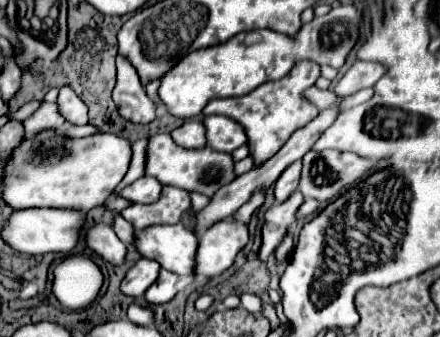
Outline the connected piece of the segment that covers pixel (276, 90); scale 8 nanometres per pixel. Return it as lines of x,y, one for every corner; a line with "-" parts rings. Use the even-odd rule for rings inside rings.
301,61
297,68
293,68
283,80
279,82
267,82
265,86
259,86
257,90
249,92
247,96
239,96
239,98
227,98
227,100
213,100
207,104
205,114
223,114
229,116
231,120
239,122
241,126
245,126
247,130
247,146
251,148
251,156
255,158
255,164
263,164
265,160
269,160
287,140
289,136
299,130
301,126
309,124
313,118
319,116
319,108
315,104
311,104
303,92
315,84
315,81
321,76
321,68
318,64
311,61
-
291,94
301,94
301,100
293,100
293,110
291,106

